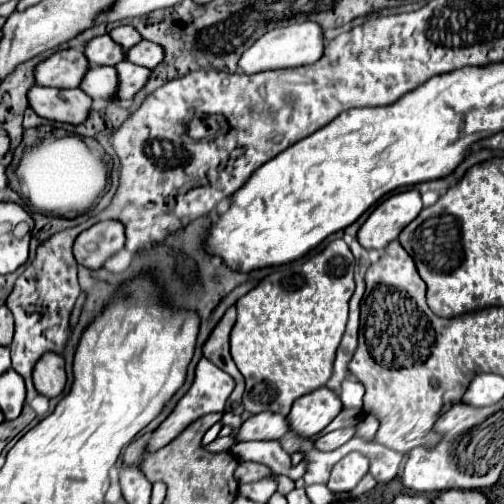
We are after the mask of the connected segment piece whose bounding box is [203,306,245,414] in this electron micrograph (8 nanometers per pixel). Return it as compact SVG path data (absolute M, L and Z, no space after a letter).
M235 306L225 312L225 316L221 318L221 322L211 332L209 340L203 346L203 356L209 358L215 366L219 366L221 370L225 370L227 374L231 374L235 378L237 388L233 390L227 406L235 406L235 414L241 414L243 412L243 404L241 404L241 398L239 396L243 394L245 380L243 380L241 372L237 370L237 366L233 364L231 354L229 354L229 332L231 332L233 324L235 324Z

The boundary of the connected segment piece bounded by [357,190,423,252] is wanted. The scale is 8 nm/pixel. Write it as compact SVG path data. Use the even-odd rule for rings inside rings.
M417 190L391 194L369 214L365 224L359 228L359 244L367 250L383 252L385 246L393 242L411 220L415 220L421 208L423 204Z

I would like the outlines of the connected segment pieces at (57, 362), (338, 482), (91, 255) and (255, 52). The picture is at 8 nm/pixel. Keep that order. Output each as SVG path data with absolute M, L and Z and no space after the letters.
M45 352L33 370L33 384L37 392L47 398L59 396L65 388L65 382L67 382L67 372L63 356L55 352Z
M349 452L345 458L341 458L333 470L331 470L331 478L329 478L329 484L327 488L331 492L349 492L353 490L359 480L369 472L369 460L359 454L359 452Z
M117 220L97 222L95 226L83 230L73 246L75 260L91 270L97 270L125 246L123 224Z
M295 22L283 28L269 30L263 34L249 50L239 60L239 68L245 74L257 74L265 70L277 70L277 68L295 68L295 66L305 66L313 64L321 58L321 52L325 50L325 36L323 28L317 22Z

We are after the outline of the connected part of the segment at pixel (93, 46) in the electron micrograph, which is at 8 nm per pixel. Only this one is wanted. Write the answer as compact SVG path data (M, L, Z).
M109 34L93 38L85 46L85 56L89 58L91 66L117 66L117 62L125 60L125 48L111 42Z

